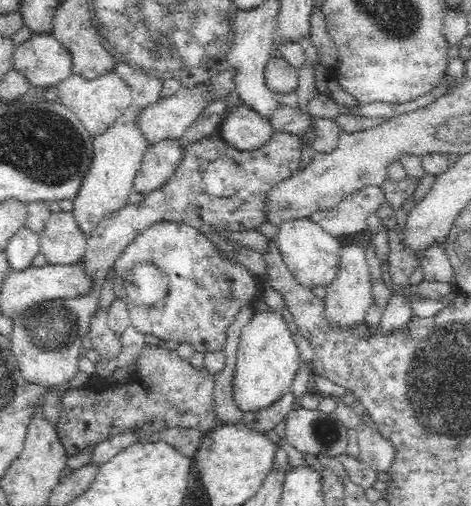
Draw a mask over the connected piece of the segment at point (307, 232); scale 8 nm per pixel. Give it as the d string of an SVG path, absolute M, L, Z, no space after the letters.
M302 217L283 223L280 226L278 236L274 239L284 264L288 267L288 270L292 271L294 278L302 286L311 289L316 285L326 286L338 274L340 243L336 237L324 231L310 218Z

